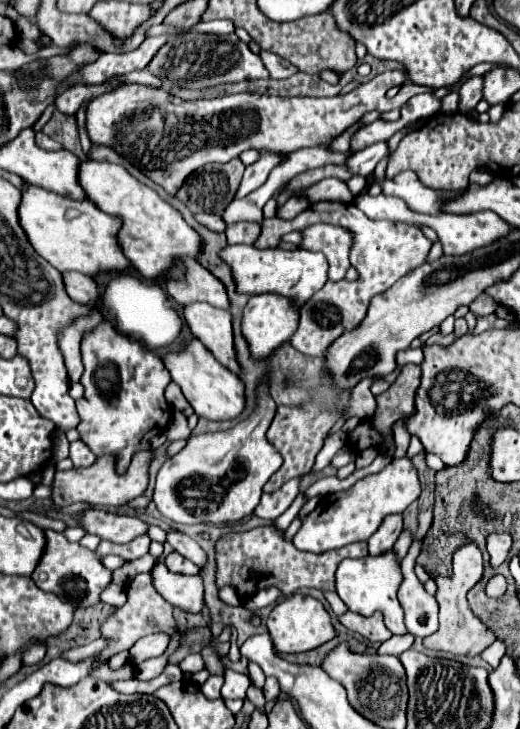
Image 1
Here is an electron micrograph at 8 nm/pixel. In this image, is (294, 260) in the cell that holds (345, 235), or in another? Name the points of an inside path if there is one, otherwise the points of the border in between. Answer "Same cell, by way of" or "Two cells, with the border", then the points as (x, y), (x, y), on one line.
Two cells, with the border (298, 248), (306, 249), (307, 251), (323, 253), (323, 255), (327, 258), (328, 263), (328, 280)

